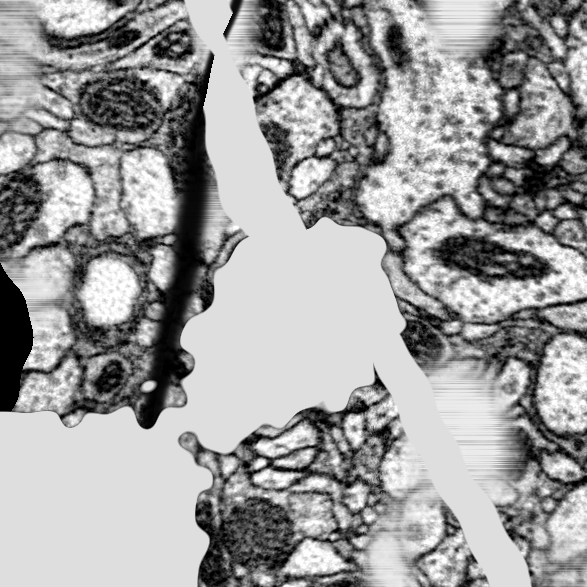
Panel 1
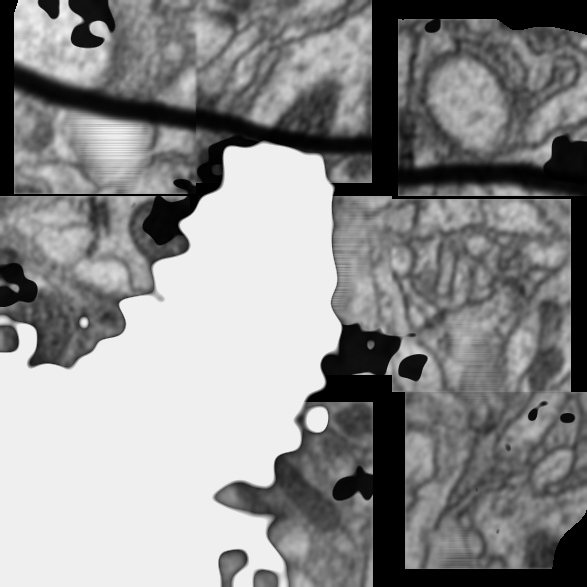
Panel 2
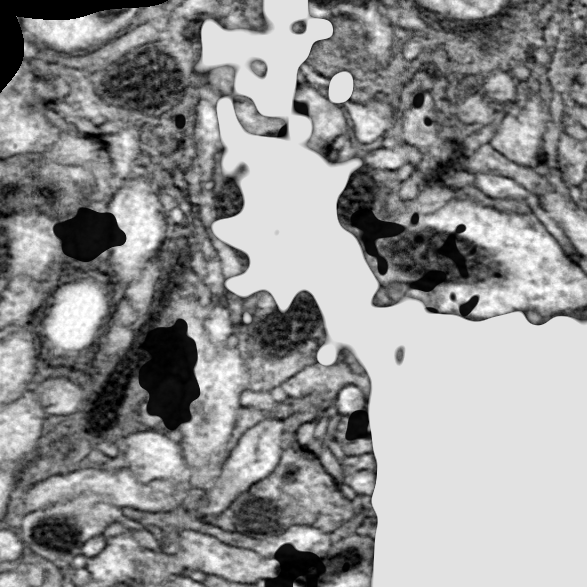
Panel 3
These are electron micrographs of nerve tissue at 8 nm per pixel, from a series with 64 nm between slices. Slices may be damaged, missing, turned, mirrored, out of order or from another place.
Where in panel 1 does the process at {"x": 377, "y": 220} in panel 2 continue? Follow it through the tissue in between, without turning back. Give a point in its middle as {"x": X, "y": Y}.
{"x": 353, "y": 423}

